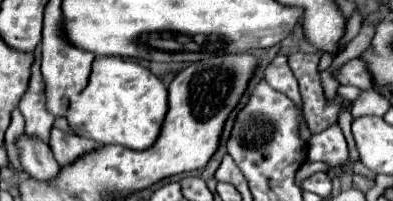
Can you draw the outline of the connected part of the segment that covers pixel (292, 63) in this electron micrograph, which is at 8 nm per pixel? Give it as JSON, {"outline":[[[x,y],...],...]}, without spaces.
{"outline":[[[291,54],[289,56],[289,68],[293,70],[301,98],[303,98],[303,114],[309,124],[311,134],[319,134],[331,124],[337,124],[337,118],[343,110],[343,106],[351,106],[349,100],[343,96],[335,96],[333,100],[327,100],[325,90],[321,86],[321,74],[319,74],[319,56],[317,54]]]}

